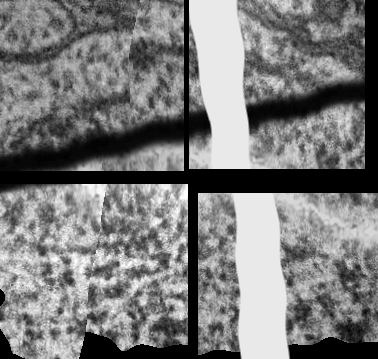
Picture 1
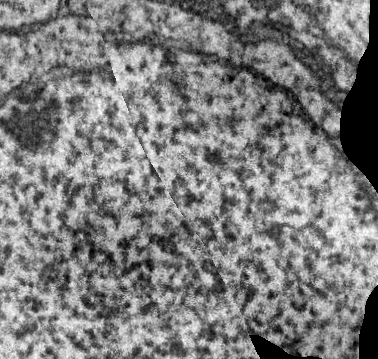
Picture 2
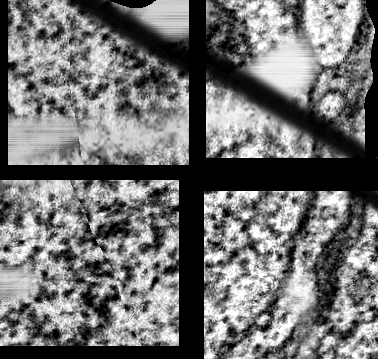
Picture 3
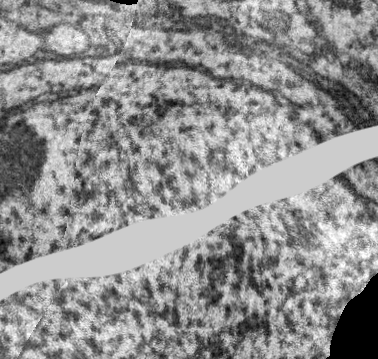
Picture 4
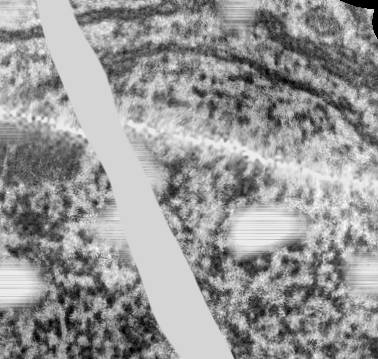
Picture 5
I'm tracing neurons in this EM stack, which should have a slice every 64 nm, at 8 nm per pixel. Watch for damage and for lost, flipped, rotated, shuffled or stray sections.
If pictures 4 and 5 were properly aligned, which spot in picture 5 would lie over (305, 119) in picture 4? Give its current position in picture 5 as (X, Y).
(346, 117)

